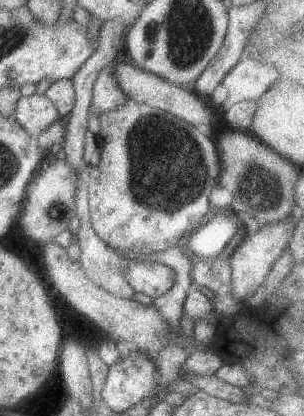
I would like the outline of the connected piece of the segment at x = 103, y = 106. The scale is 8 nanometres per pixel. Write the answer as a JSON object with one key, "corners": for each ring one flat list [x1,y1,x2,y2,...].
{"corners":[[114,62,104,66,96,75,91,92,91,106,99,113,112,112,120,104,124,106,126,96,114,80]]}

